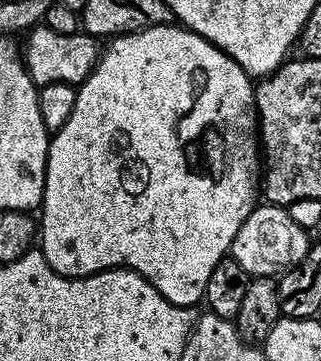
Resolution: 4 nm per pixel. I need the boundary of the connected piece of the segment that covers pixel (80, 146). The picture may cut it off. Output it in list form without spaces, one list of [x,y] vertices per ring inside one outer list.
[[[181,25],[149,27],[143,31],[133,31],[127,35],[111,38],[107,43],[110,44],[107,47],[105,44],[98,64],[94,66],[94,72],[77,88],[78,96],[76,97],[76,106],[72,109],[72,117],[68,117],[68,122],[64,124],[64,129],[53,132],[50,140],[50,148],[46,154],[46,188],[42,194],[42,206],[40,208],[40,214],[42,214],[42,219],[40,215],[40,250],[42,256],[48,261],[50,268],[56,273],[65,275],[68,279],[81,279],[84,275],[95,275],[101,271],[113,271],[115,269],[135,271],[137,275],[144,277],[152,284],[163,297],[168,301],[172,301],[172,305],[194,307],[203,302],[206,286],[208,285],[208,276],[211,275],[212,269],[216,269],[216,265],[220,260],[227,258],[232,245],[232,237],[236,237],[237,231],[240,230],[240,225],[244,225],[244,221],[248,221],[248,217],[260,203],[260,140],[258,111],[254,108],[255,84],[252,82],[251,76],[246,74],[245,69],[236,60],[228,57],[221,49],[216,45],[212,45],[204,37],[200,37],[194,31],[186,30]]]

